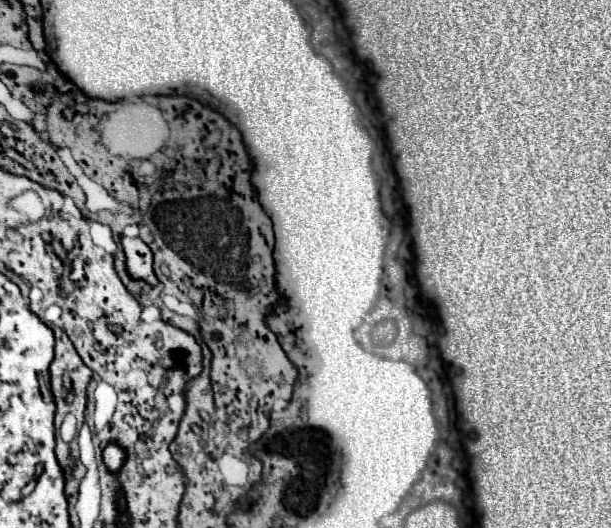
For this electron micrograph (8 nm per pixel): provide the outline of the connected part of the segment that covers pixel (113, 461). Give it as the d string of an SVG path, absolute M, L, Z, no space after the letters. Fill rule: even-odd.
M108 444L108 446L104 448L102 456L104 456L104 462L106 462L108 470L112 470L112 472L118 472L118 470L122 468L122 462L124 462L124 458L126 458L126 452L124 452L120 446Z

